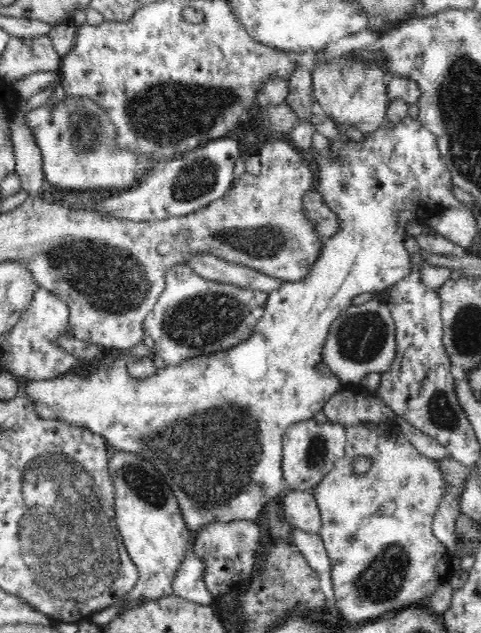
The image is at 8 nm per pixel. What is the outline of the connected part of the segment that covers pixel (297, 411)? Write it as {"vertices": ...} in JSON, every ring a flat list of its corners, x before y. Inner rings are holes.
{"vertices":[[409,113,406,115,405,119,399,121,398,124,387,126,387,124,383,123,383,125,373,133,364,134,363,141,357,142,349,140,348,143,343,143,337,139,330,139,330,149,332,149,332,153,338,155,338,158,333,158,331,154,323,154,317,152,317,150,311,150,312,159,314,159,314,165,317,171,317,183,314,190,323,196,325,204,335,212,335,215,339,216,340,228,333,237,329,237,325,240,323,249,321,249,321,255,314,261,309,273,303,277,302,280,283,282,281,283,280,289,275,289,275,291,268,295,265,314,252,331,254,338,245,340,243,343,239,343,239,345,231,349,222,350,209,357,203,355,199,357,189,357,181,361,179,365,166,365,164,368,157,369,157,373,155,373,153,377,147,377,147,379,144,380,130,377,127,369,127,357,115,357,115,359,107,365,107,369,102,369,98,360,89,362,87,375,71,369,69,373,61,375,61,377,53,377,47,380,39,379,39,381,22,381,21,388,31,396,33,404,35,404,35,410,39,412,39,416,43,419,61,419,77,426,83,426,89,429,89,431,103,436,110,450,135,453,139,458,151,462,165,478,165,481,171,486,179,502,181,514,183,514,183,519,187,522,187,529,189,529,189,534,191,534,191,537,189,537,189,549,187,549,187,553,185,553,183,563,179,565,177,575,175,575,175,579,173,579,172,587,173,594,187,601,193,601,201,605,210,605,214,598,214,595,207,589,204,580,204,561,192,552,192,547,194,546,192,543,198,531,205,524,214,522,215,520,223,522,230,522,233,520,257,521,263,507,265,507,267,503,277,499,277,497,281,496,283,493,282,481,284,477,282,476,282,452,284,433,298,421,305,421,306,419,313,418,313,415,315,415,317,411,321,411,327,401,342,389,343,386,340,384,336,373,333,373,322,362,323,344,326,342,326,337,329,328,333,325,333,321,337,321,341,314,345,313,349,307,353,307,352,299,356,295,365,293,375,293,377,295,379,292,383,292,393,287,393,285,397,285,399,281,403,281,403,277,407,277,407,275,411,273,412,262,403,244,405,243,406,236,405,226,409,221,417,220,425,222,425,220,439,208,462,209,465,207,464,203,457,201,453,194,452,176,448,171,441,150,438,148,437,136,423,126,418,117,413,118]]}

